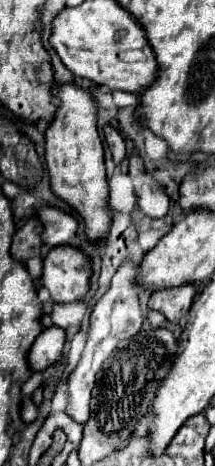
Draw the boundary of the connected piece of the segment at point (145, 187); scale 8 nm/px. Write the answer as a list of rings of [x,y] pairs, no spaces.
[[[137,153],[131,155],[131,165],[129,165],[129,175],[135,185],[137,193],[137,205],[139,209],[149,215],[149,217],[163,217],[169,207],[169,197],[163,193],[163,189],[155,183],[155,179],[145,173],[143,163]]]

